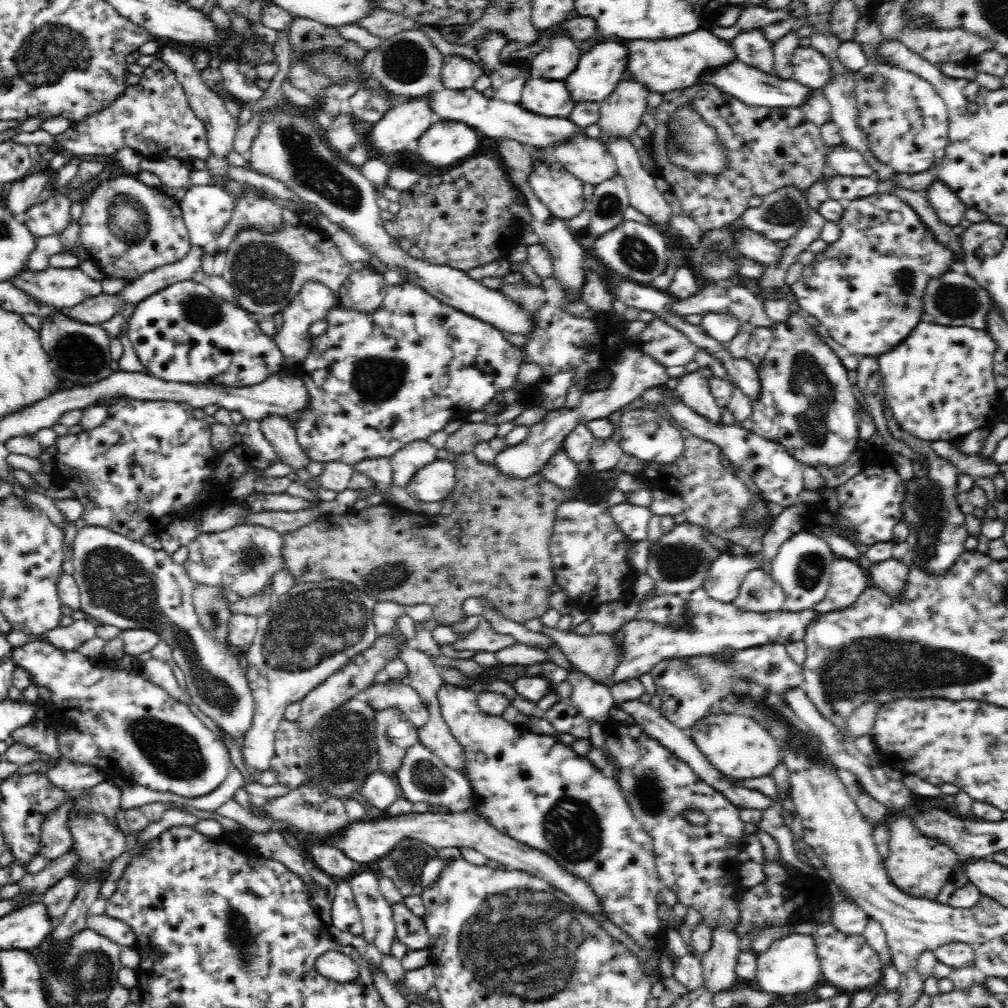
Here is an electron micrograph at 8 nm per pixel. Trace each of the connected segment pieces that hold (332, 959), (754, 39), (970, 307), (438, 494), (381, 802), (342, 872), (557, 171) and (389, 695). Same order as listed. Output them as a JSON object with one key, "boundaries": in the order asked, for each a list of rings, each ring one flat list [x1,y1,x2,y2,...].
{"boundaries":[[[334,950,320,955,315,967,324,977,342,983,356,981,359,974,358,965,349,956]],[[762,29,742,32,731,40,731,44,738,60,770,76,779,77,775,71,773,43,766,39]],[[953,267,942,276,930,278,926,282,922,307,924,307,924,314,932,316,932,323,984,329,984,314,990,310,990,294,960,267]],[[436,459,416,472,405,492,418,504,442,502,447,497,453,496,452,492,457,483,456,474,453,462,448,459]],[[378,771,366,777,360,790,366,802,376,809,385,811,396,799,400,798,398,788,398,782,394,778]],[[314,845,308,850,312,863,318,870,324,872,330,878,351,876,354,870,354,862,344,855,344,852,326,845]],[[555,161,553,164,534,163,534,172,528,176,534,194,550,209,552,215,570,220,587,206,582,193,583,182,567,172]],[[378,679,375,685,370,686,369,696,368,702,376,711,388,706,399,708,417,729,428,722,429,710,425,700,406,683]]]}

